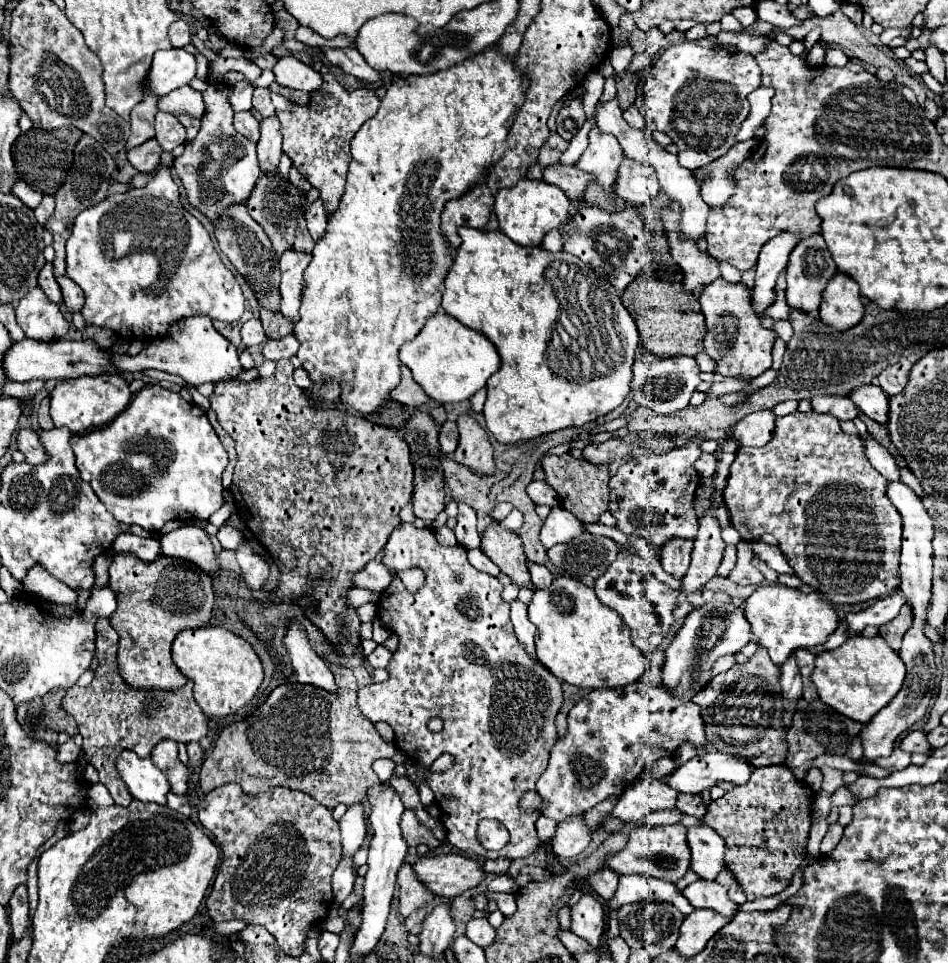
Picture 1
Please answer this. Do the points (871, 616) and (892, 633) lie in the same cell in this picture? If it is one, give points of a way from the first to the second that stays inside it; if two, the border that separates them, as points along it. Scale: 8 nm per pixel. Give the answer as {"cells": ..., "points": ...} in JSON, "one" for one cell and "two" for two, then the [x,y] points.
{"cells":"two","points":[[878,628],[881,625],[884,625],[885,623],[891,621],[891,619],[894,619],[899,614],[901,607],[906,604]]}

